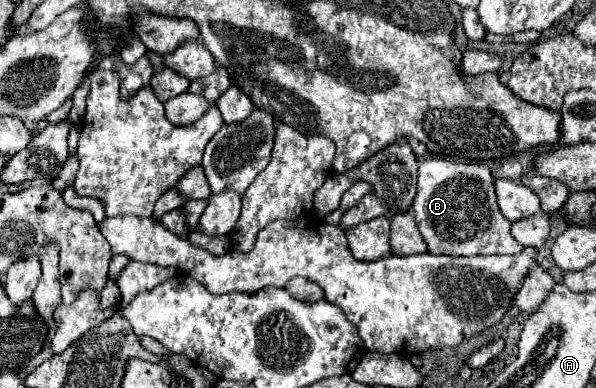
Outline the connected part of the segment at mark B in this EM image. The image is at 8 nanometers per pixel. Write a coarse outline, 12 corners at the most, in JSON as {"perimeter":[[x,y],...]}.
{"perimeter":[[426,159],[430,255],[518,255],[482,163]]}

